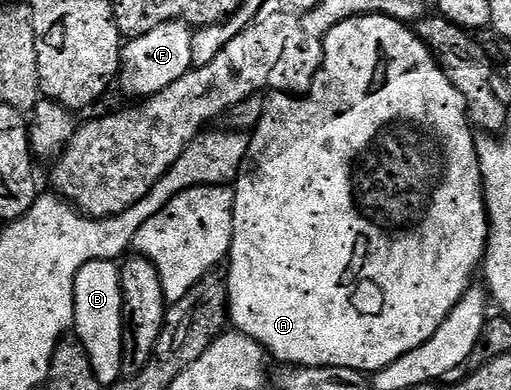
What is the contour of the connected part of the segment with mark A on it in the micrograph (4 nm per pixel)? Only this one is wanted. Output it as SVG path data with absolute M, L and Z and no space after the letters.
M352 16L329 30L322 59L312 93L305 100L295 100L292 96L270 97L251 133L243 174L234 181L234 230L226 261L228 319L235 331L256 340L271 359L273 356L281 360L281 365L349 368L375 374L426 343L473 287L472 275L481 271L490 229L488 207L484 205L484 179L476 153L477 137L472 136L468 103L409 25L385 16Z

